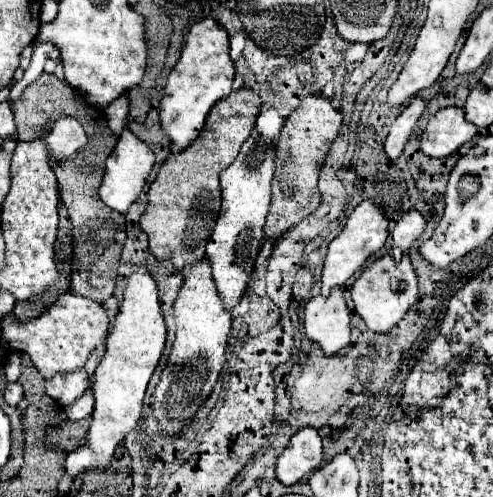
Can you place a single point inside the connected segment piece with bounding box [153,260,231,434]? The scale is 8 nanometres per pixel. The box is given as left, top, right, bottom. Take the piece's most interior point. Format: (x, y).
(203, 324)

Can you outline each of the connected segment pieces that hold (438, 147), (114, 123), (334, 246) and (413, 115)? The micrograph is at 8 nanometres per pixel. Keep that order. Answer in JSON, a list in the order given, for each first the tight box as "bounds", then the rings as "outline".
[{"bounds":[421,106,477,158],"outline":[[[451,106],[429,118],[421,138],[421,148],[429,158],[445,158],[457,152],[477,134],[477,126],[465,120],[465,110]]]},{"bounds":[107,94,129,136],"outline":[[[123,94],[111,106],[107,108],[107,124],[113,130],[115,136],[121,136],[121,132],[127,128],[127,114],[129,114],[129,98]]]},{"bounds":[321,200,389,296],"outline":[[[363,200],[349,216],[345,228],[341,230],[341,234],[329,244],[327,250],[327,258],[325,258],[325,266],[323,266],[323,282],[321,282],[321,294],[327,296],[331,292],[331,288],[335,286],[343,286],[347,284],[353,274],[367,262],[369,256],[373,256],[379,248],[383,248],[385,240],[387,240],[389,228],[387,228],[387,218],[383,216],[381,208],[373,202],[373,200]]]},{"bounds":[385,98,427,160],"outline":[[[415,98],[415,100],[395,118],[395,122],[391,124],[389,136],[387,136],[387,140],[385,140],[385,152],[387,152],[387,156],[389,156],[391,160],[395,160],[395,158],[401,156],[403,146],[405,146],[405,142],[409,140],[409,136],[411,136],[415,124],[417,124],[417,120],[421,118],[421,114],[423,114],[423,110],[425,110],[425,106],[427,106],[425,100]]]}]

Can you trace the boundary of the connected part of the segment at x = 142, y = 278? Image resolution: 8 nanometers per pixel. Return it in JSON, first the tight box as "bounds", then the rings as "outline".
{"bounds":[65,266,167,478],"outline":[[[141,266],[129,276],[123,302],[105,340],[105,354],[93,374],[93,422],[87,434],[87,446],[79,446],[67,454],[65,470],[71,478],[89,470],[105,470],[105,466],[113,460],[115,448],[121,444],[125,434],[133,430],[143,414],[143,396],[147,390],[147,382],[159,364],[165,348],[165,338],[167,324],[161,312],[157,282],[147,272],[147,268]]]}

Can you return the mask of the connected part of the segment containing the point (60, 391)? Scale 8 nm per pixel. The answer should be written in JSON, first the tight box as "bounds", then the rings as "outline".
{"bounds":[45,366,89,406],"outline":[[[83,366],[69,374],[55,374],[51,380],[45,382],[47,394],[61,406],[73,404],[77,398],[85,394],[87,388],[89,388],[89,376]]]}

